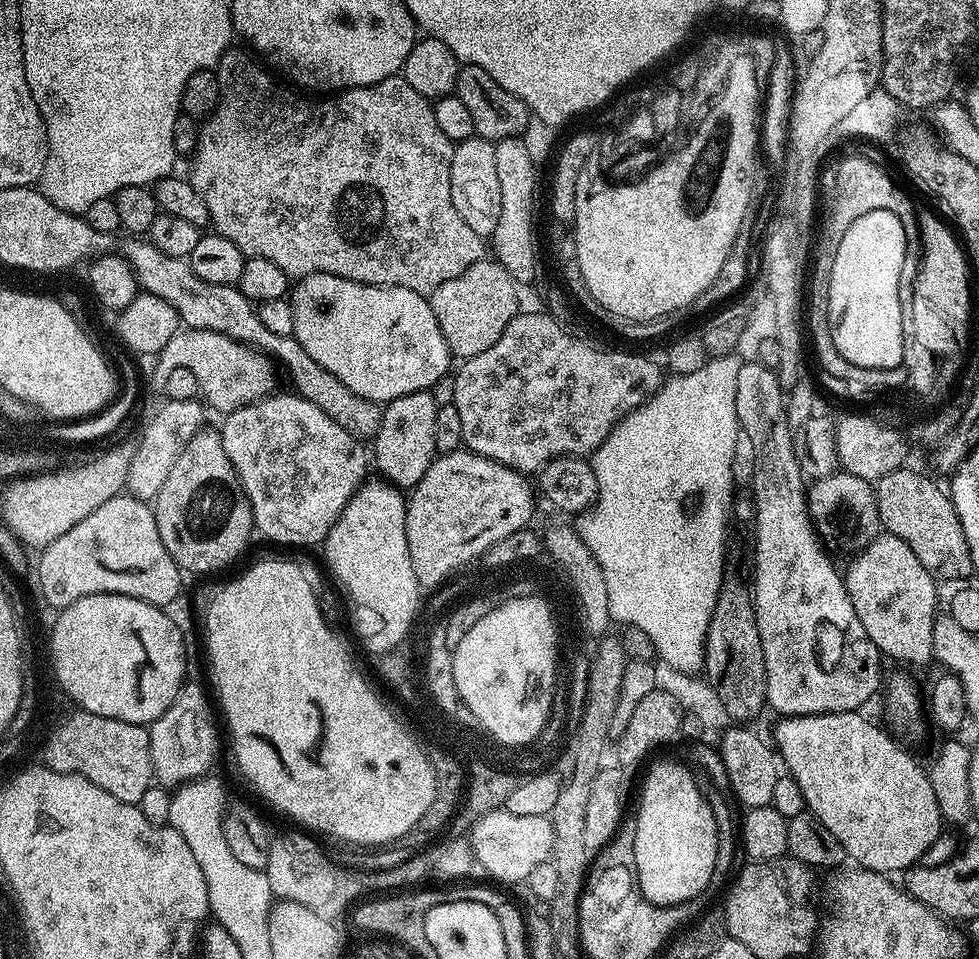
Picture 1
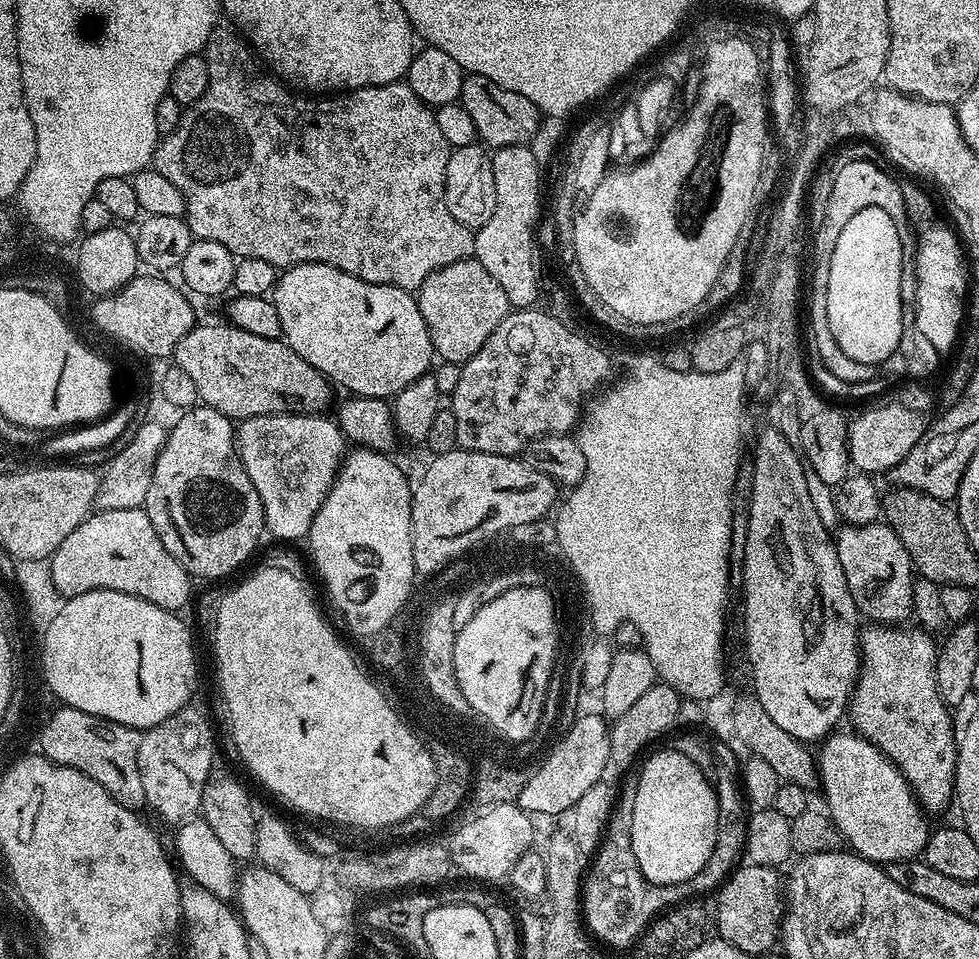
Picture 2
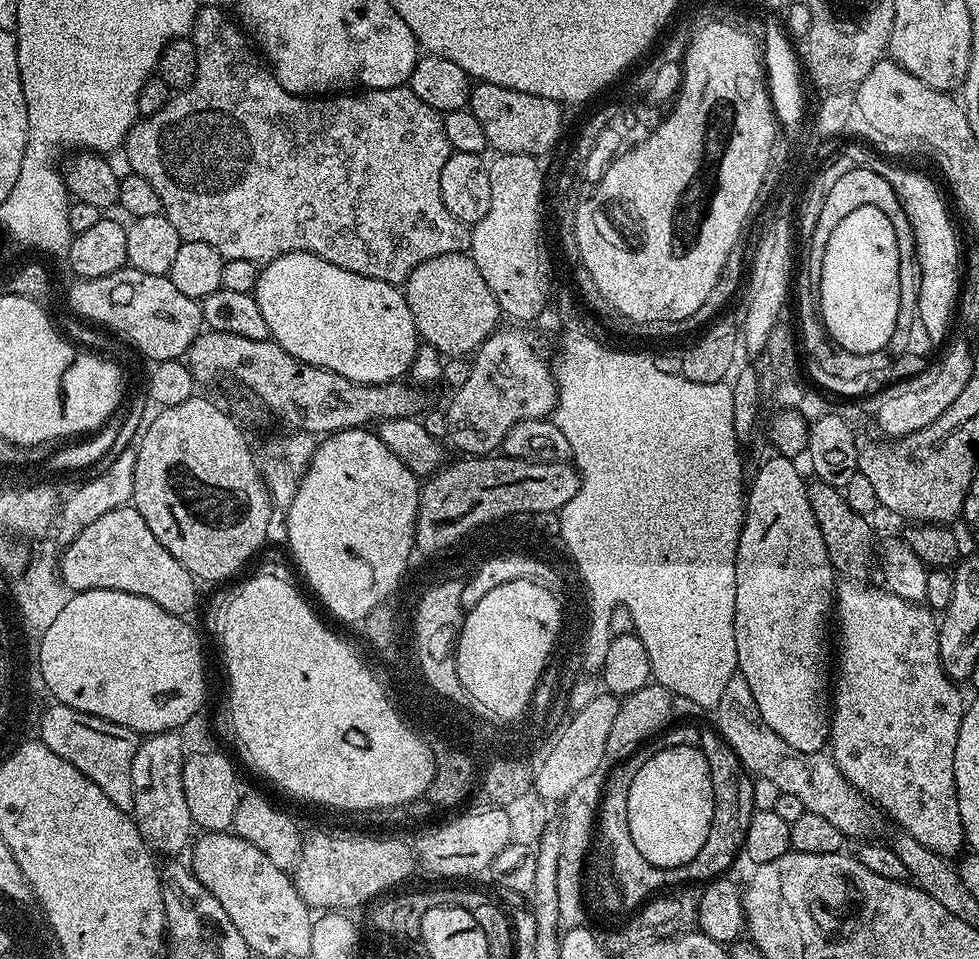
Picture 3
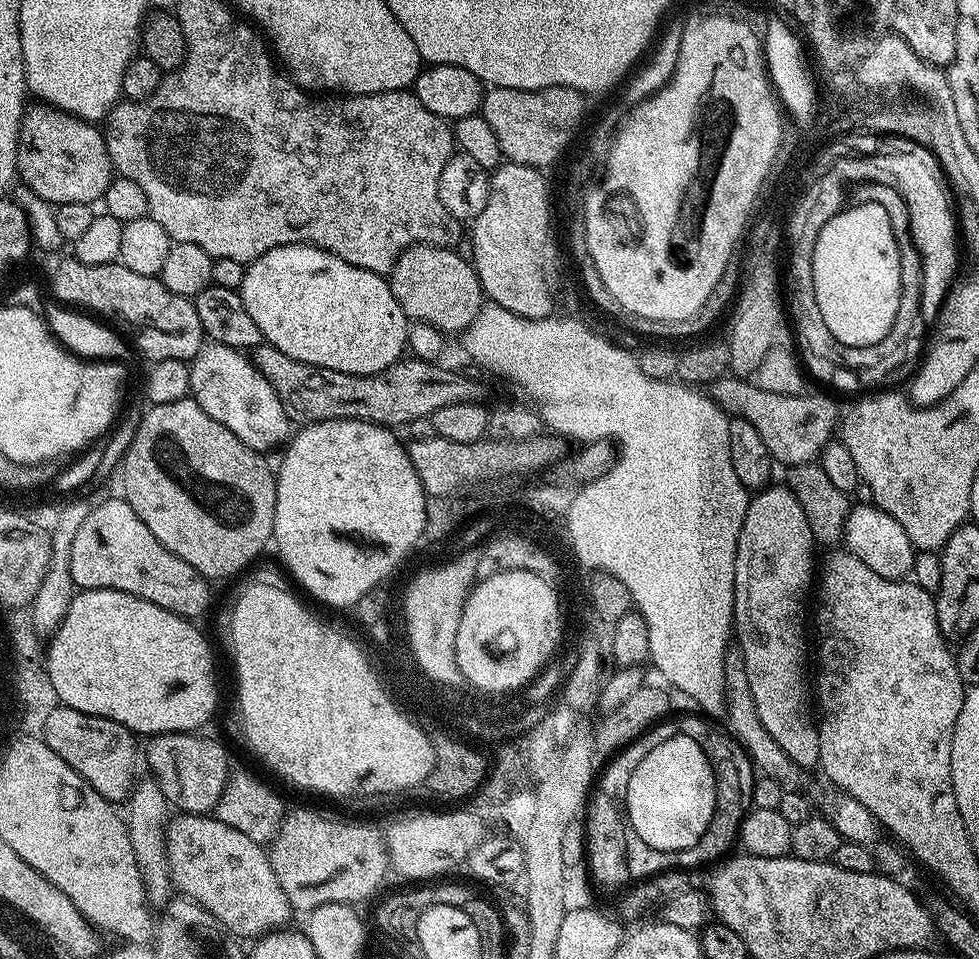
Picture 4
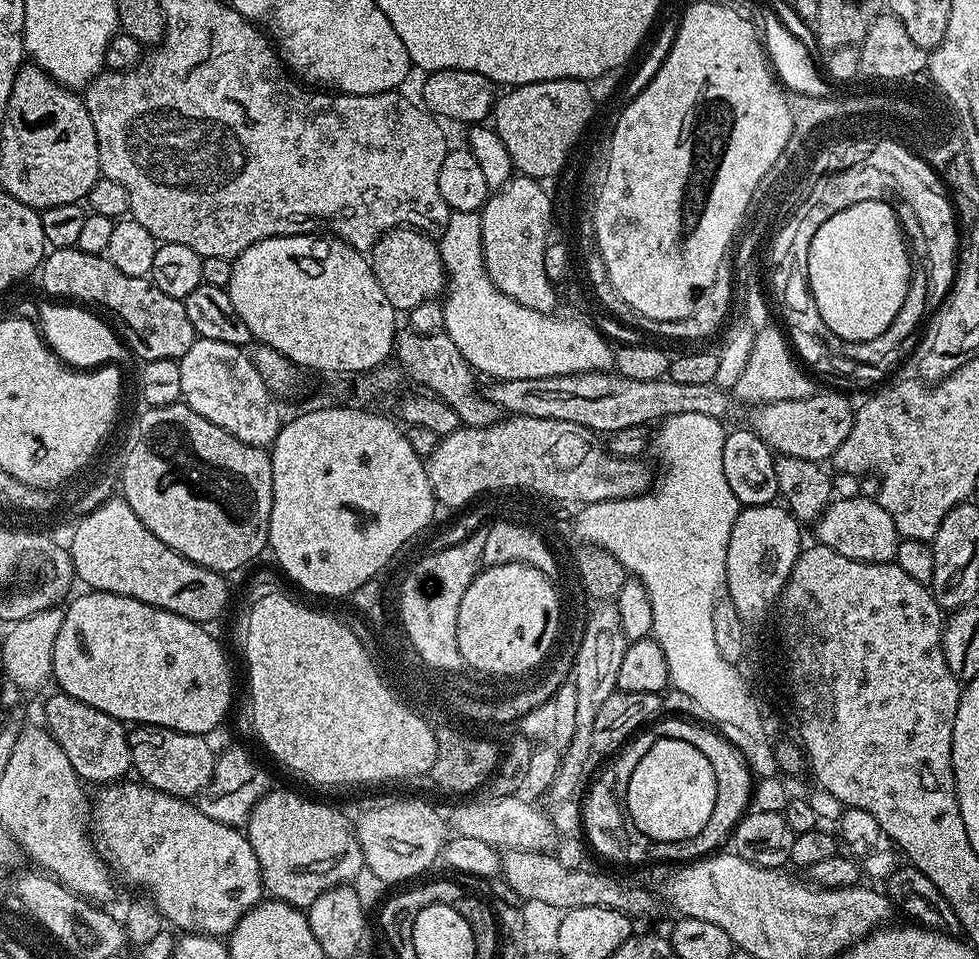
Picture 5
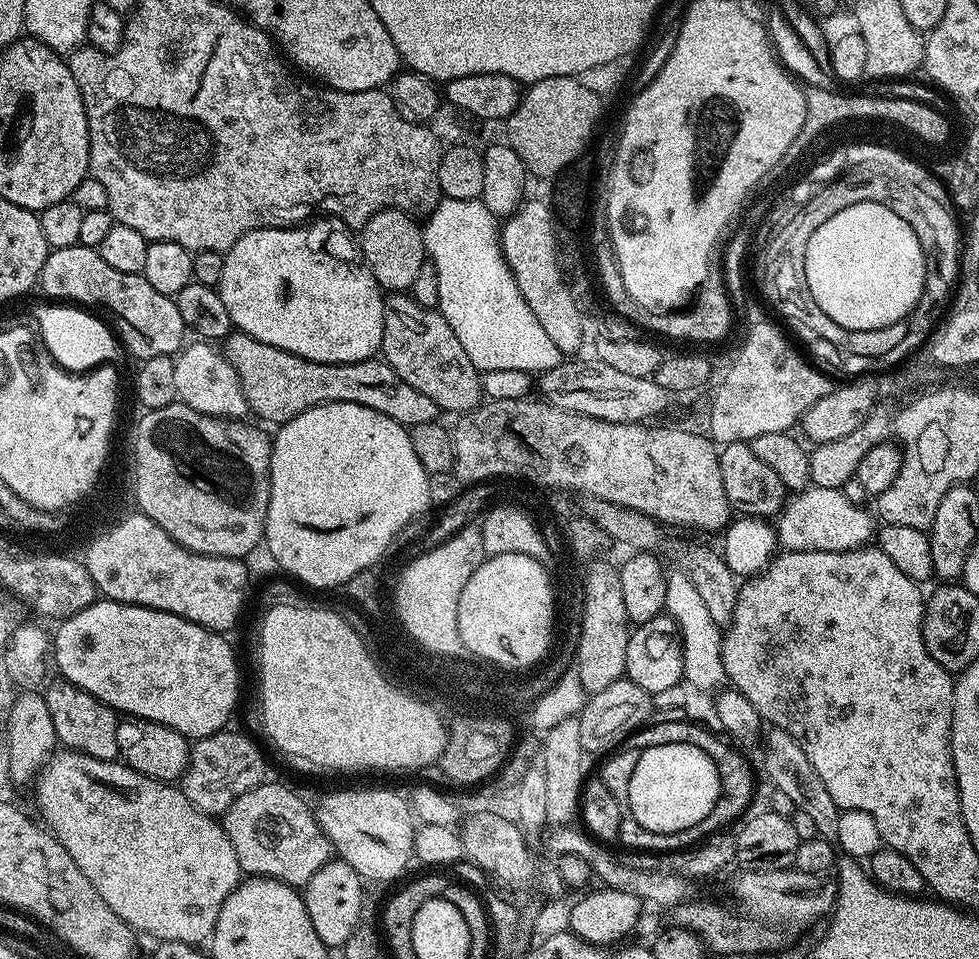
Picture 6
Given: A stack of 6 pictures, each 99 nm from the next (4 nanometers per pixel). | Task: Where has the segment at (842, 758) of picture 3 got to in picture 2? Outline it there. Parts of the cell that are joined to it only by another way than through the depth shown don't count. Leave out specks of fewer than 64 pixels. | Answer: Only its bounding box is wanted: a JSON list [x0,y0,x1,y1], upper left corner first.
[850,623,958,813]

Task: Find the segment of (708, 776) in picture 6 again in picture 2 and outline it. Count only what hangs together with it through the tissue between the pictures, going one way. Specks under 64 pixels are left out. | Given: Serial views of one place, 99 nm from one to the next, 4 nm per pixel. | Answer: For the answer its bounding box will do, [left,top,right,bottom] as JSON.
[632,750,720,884]

